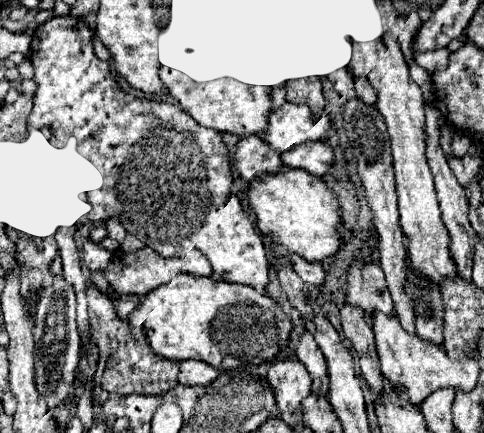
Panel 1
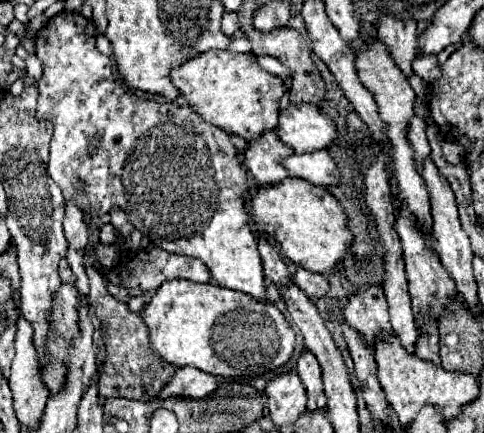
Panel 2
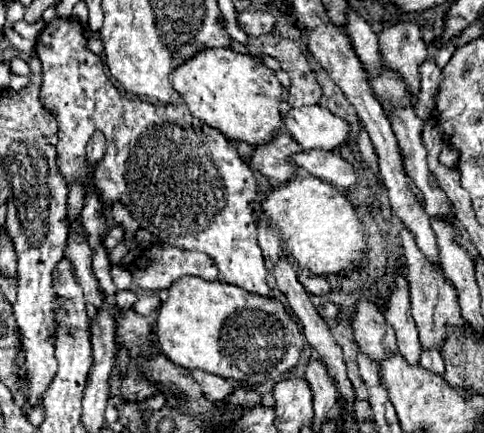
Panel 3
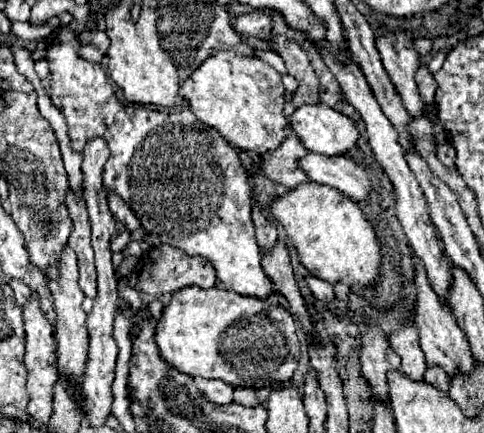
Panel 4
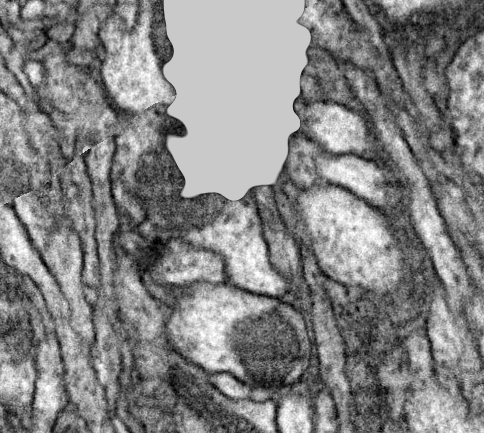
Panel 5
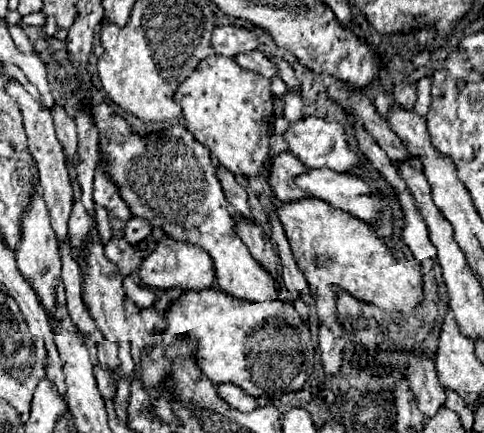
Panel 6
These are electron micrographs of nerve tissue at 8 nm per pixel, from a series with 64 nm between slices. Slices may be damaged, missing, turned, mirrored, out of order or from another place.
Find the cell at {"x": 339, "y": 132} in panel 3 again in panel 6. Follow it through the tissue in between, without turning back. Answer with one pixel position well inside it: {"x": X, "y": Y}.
{"x": 321, "y": 145}

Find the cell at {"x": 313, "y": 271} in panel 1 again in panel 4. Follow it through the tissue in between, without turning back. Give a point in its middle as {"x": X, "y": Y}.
{"x": 323, "y": 291}

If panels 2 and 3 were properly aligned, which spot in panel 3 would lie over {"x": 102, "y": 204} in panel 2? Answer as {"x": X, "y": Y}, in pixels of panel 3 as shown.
{"x": 105, "y": 203}

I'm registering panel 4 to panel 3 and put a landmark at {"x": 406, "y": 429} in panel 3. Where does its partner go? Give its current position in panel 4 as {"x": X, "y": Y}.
{"x": 405, "y": 432}

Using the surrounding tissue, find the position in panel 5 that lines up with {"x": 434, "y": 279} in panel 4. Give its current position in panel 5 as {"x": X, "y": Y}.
{"x": 442, "y": 269}

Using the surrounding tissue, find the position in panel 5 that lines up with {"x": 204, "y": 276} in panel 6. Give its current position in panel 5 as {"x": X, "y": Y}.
{"x": 219, "y": 275}

